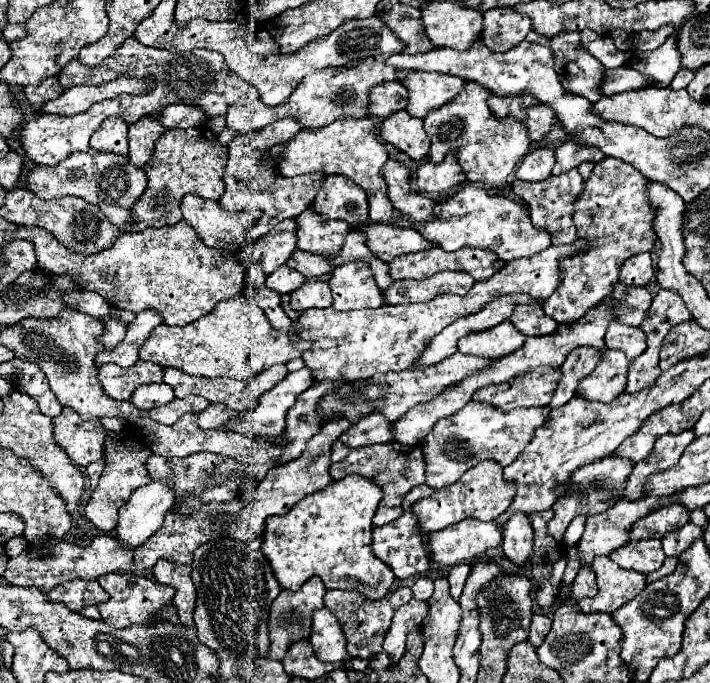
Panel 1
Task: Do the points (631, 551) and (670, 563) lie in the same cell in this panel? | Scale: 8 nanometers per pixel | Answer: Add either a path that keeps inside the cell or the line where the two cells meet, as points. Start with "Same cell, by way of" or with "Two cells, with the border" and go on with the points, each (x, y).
Two cells, with the border (646, 575), (655, 572), (656, 570), (658, 570), (658, 568), (661, 568), (662, 564), (664, 563), (664, 560), (667, 557)

